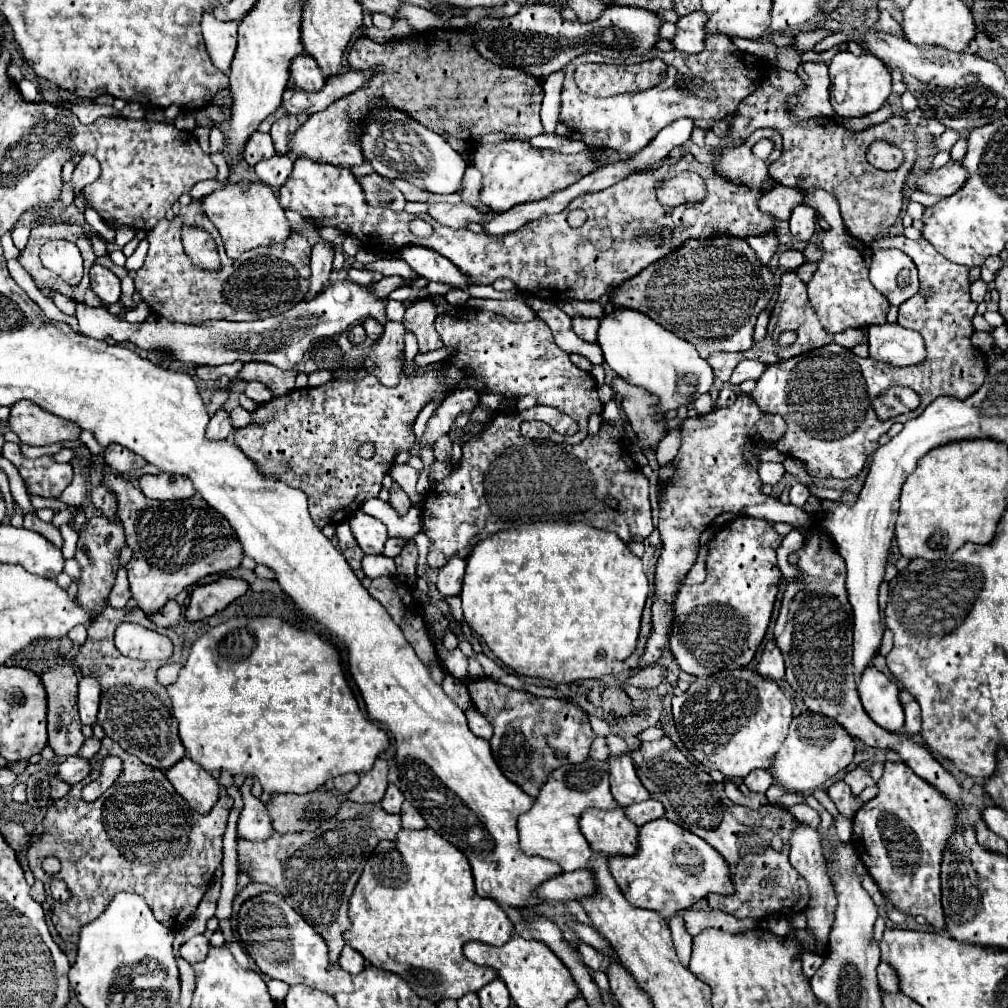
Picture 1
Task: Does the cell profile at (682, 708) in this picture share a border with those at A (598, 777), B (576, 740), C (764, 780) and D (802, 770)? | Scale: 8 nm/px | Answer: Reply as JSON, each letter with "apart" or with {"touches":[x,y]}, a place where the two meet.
{"A":"apart","B":"apart","C":{"touches":[755,769]},"D":{"touches":[782,742]}}

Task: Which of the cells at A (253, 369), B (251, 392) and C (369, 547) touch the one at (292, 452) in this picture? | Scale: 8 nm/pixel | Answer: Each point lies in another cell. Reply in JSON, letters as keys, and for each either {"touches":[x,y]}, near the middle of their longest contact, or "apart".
{"A":{"touches":[285,393]},"B":{"touches":[266,402]},"C":{"touches":[352,514]}}

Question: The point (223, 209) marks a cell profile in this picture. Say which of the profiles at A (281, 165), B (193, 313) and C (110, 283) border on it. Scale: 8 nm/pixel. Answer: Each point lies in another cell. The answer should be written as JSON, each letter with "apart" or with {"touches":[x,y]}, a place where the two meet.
{"A":{"touches":[265,184]},"B":{"touches":[218,233]},"C":"apart"}

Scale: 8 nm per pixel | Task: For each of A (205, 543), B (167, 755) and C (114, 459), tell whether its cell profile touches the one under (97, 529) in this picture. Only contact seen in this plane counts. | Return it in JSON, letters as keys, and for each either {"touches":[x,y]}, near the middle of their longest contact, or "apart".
{"A":{"touches":[123,528]},"B":{"touches":[100,612]},"C":"apart"}

